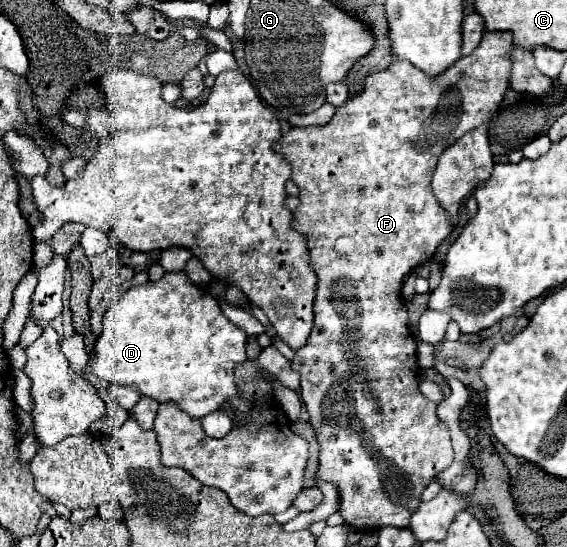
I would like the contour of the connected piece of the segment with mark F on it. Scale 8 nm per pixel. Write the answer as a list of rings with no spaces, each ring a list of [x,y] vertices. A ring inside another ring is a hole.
[[[484,30],[480,46],[472,54],[462,56],[452,68],[448,68],[444,74],[440,74],[436,78],[426,76],[424,72],[420,72],[418,68],[414,68],[406,60],[394,60],[386,70],[382,70],[378,74],[370,74],[366,78],[364,92],[356,98],[348,98],[346,104],[336,108],[336,114],[330,124],[326,124],[322,128],[292,128],[278,142],[278,152],[282,152],[286,156],[286,160],[290,160],[292,180],[300,188],[302,204],[294,212],[294,228],[308,238],[312,268],[318,274],[318,292],[316,292],[316,302],[314,302],[314,318],[316,318],[314,328],[310,332],[308,342],[300,350],[296,350],[296,356],[292,360],[292,368],[302,376],[302,388],[300,388],[302,400],[304,400],[304,406],[310,414],[310,424],[316,430],[316,438],[320,444],[320,466],[316,472],[316,480],[324,480],[324,482],[330,482],[336,486],[336,490],[340,494],[338,512],[342,514],[346,526],[352,526],[352,528],[358,528],[358,526],[360,528],[364,528],[364,526],[408,526],[414,510],[420,504],[420,494],[424,492],[424,488],[440,472],[444,472],[452,464],[454,452],[452,452],[452,444],[450,444],[450,434],[448,434],[446,424],[440,420],[440,416],[436,412],[438,404],[430,402],[418,388],[416,342],[408,330],[408,322],[406,322],[408,316],[406,316],[406,310],[402,308],[402,302],[400,302],[400,290],[402,290],[404,276],[412,268],[430,260],[432,254],[436,252],[438,244],[454,230],[450,216],[446,214],[446,208],[432,194],[430,180],[432,180],[438,156],[446,150],[446,146],[450,146],[454,140],[458,140],[460,134],[470,132],[470,130],[474,130],[474,126],[480,126],[482,122],[486,122],[498,110],[498,104],[502,102],[504,92],[510,82],[512,50],[514,50],[512,32]],[[436,122],[446,122],[446,136],[434,134]]]

